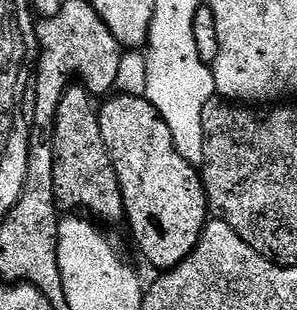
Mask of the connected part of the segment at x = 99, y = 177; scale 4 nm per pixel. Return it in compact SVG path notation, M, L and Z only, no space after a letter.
M77 82L72 83L60 98L52 133L55 196L60 207L85 206L98 219L121 220L125 212L122 188L103 140L100 113L93 102L91 93Z

